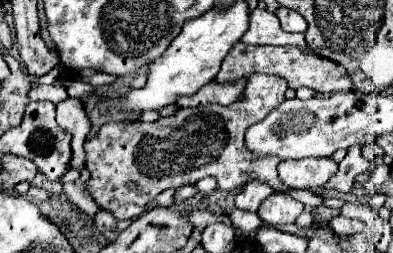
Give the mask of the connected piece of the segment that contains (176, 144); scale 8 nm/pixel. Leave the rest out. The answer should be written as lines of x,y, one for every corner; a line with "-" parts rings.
251,74
247,78
247,84
245,84
245,90
243,90
243,98
241,100
235,100
233,104
229,106
221,106
221,104
207,104
203,108
179,108
175,114
171,116
165,116
165,118
159,118
157,122
107,122
99,128
99,132
91,138
91,140
85,140
85,154
87,154
87,170
91,172
91,180
89,180
89,190
93,194
93,198
97,200
97,204
103,208
103,210
109,210
115,218
119,220
127,220
127,218
137,218
145,212
145,206
157,196
161,194
163,190
169,190
169,188
181,188
181,186
187,186
187,184
195,184
199,182
201,178
207,178
207,176
213,176
217,178
217,188
221,190
235,190
237,186
249,182
249,180
263,180
267,184
271,184
273,190
277,192
285,192
287,186
281,184
279,176
277,176
277,164
281,162
277,156
261,156
261,158
255,158
251,154
251,150
245,146
245,132
251,124
257,124
259,120
263,120
263,116
267,116
271,110
275,110
283,100
285,100
285,90
287,90
287,80
283,80
281,76
273,76
273,74

